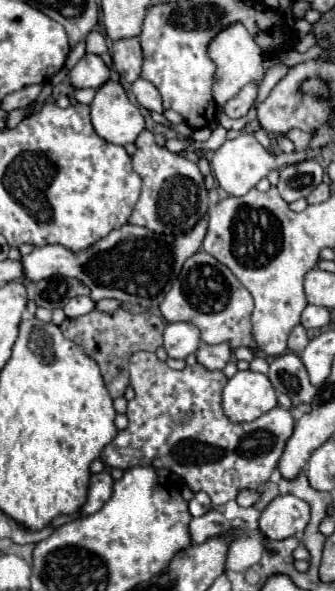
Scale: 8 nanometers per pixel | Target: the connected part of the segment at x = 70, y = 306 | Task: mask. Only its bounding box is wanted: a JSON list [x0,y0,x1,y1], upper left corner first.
[63,296,95,318]

